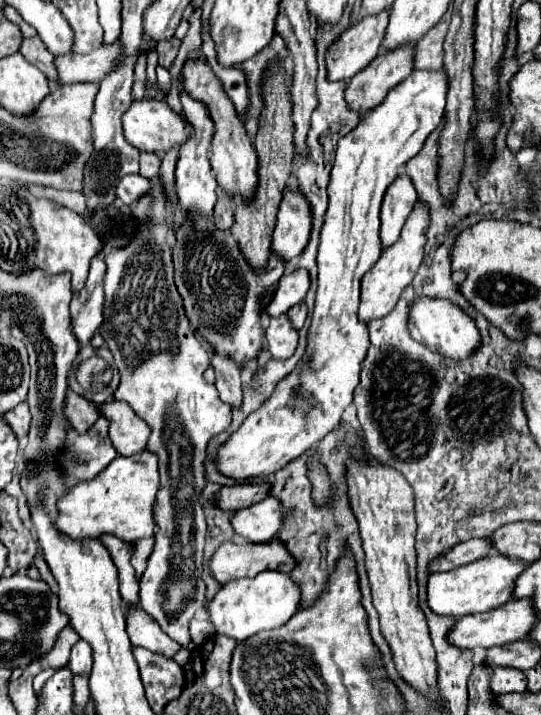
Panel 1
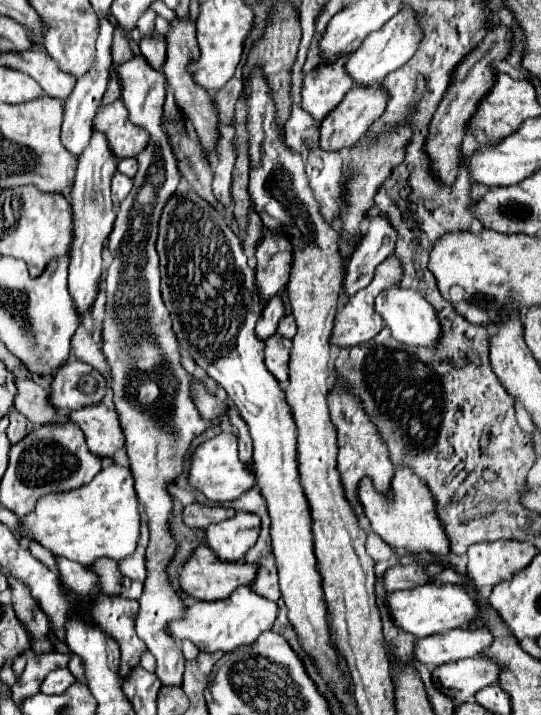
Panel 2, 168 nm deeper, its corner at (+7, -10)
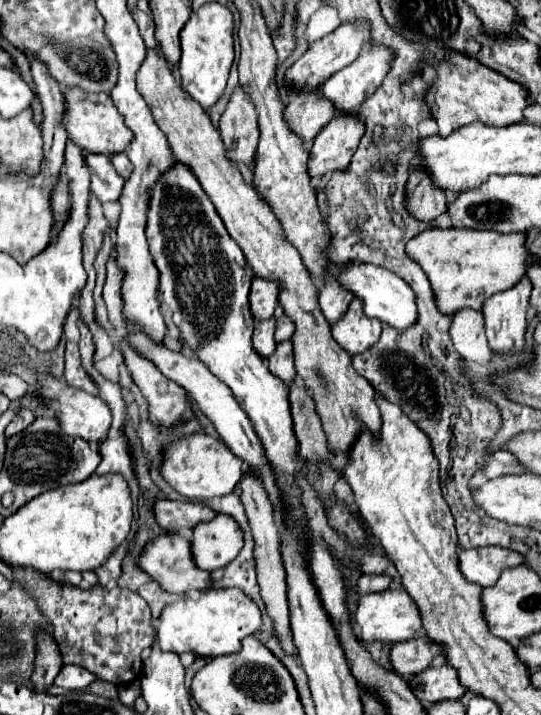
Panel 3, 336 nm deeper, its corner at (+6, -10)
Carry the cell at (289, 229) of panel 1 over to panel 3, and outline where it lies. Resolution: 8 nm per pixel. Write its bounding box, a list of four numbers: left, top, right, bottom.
[250,276,278,320]

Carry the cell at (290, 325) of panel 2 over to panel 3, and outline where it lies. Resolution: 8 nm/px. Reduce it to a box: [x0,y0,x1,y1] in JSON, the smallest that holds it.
[276,314,294,342]

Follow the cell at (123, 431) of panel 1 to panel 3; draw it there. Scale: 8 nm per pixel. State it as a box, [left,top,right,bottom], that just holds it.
[38,376,112,446]

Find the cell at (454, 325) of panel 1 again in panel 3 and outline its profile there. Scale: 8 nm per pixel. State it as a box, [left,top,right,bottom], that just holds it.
[338,264,418,330]

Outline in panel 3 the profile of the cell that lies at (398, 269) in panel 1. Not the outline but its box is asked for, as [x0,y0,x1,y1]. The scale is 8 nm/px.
[332,300,382,354]

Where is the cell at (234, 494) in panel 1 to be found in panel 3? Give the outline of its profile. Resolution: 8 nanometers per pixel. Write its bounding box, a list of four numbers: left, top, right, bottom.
[154,500,216,532]

